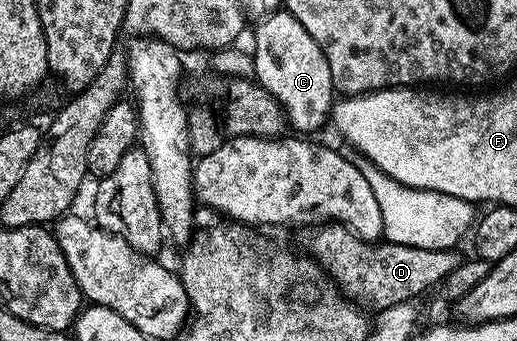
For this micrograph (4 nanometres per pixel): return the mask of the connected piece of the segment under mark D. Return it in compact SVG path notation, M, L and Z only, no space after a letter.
M336 222L319 224L306 232L309 233L301 240L305 247L302 249L329 273L343 295L361 306L371 304L375 310L421 298L428 288L436 289L463 259L457 248L423 250L419 246L403 246L396 242L364 240Z

